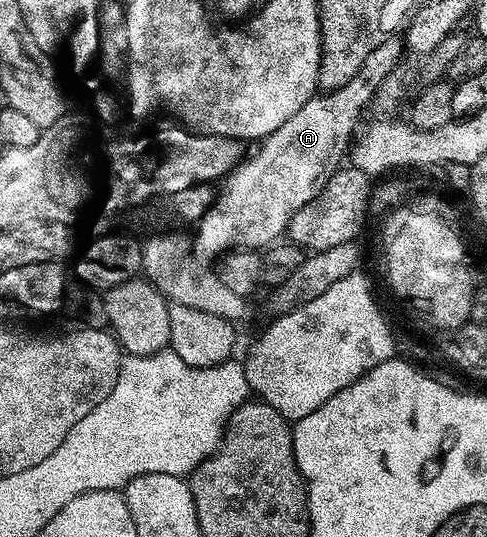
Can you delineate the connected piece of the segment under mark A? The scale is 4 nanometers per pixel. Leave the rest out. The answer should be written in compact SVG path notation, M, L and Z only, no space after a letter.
M393 36L378 44L374 52L366 56L362 68L358 68L342 88L317 93L315 98L302 104L302 108L298 108L282 128L267 134L257 145L260 147L230 171L222 182L224 191L215 195L212 207L195 227L194 249L197 255L215 259L230 250L256 252L261 249L259 246L271 247L279 239L276 237L287 231L294 212L314 201L333 174L341 169L364 109L373 105L376 89L382 80L401 65L402 42L398 39Z

